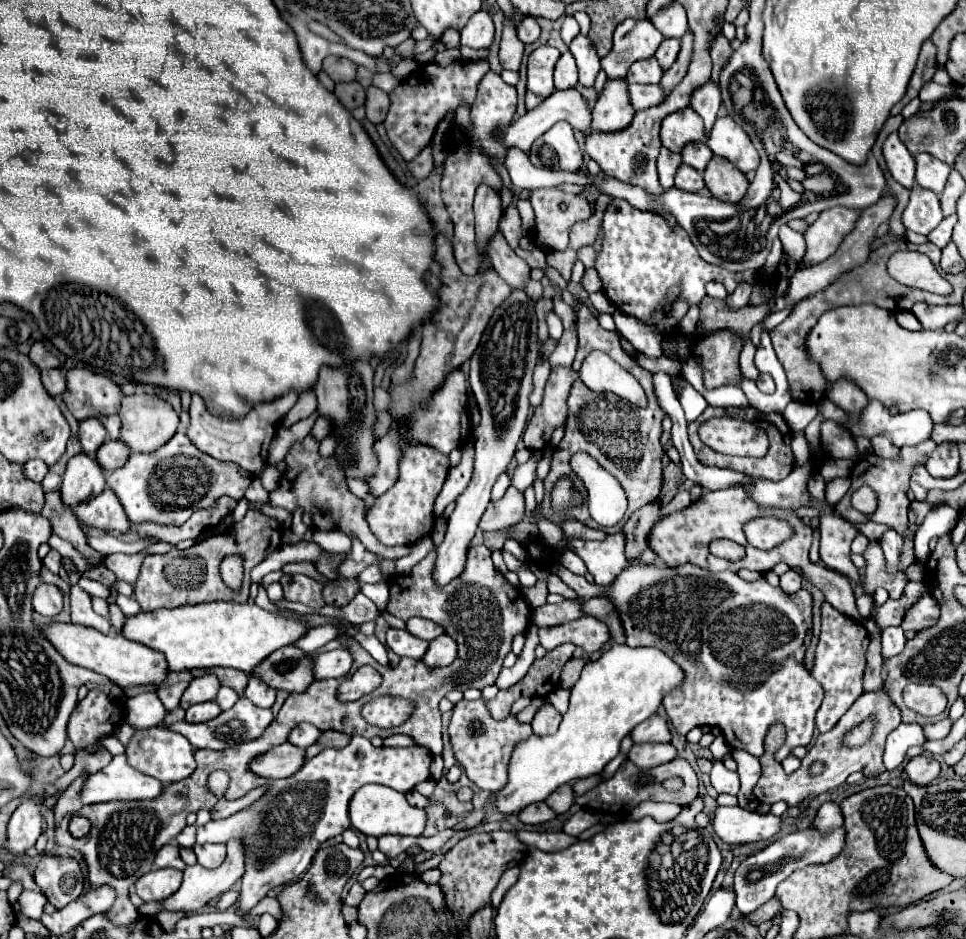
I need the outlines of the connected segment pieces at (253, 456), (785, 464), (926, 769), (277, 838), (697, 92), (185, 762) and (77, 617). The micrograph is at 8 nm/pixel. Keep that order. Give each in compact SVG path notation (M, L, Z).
M291 391L271 403L259 403L247 417L239 419L239 421L219 421L213 415L207 413L205 403L199 395L191 397L191 407L189 407L189 415L191 415L191 423L187 427L187 437L205 453L209 453L211 457L219 459L219 461L231 461L241 465L243 469L247 469L253 475L259 475L259 471L267 465L267 449L271 443L271 437L275 435L275 429L279 425L279 419L287 415L287 411L297 403L297 393Z
M707 407L707 409L703 411L703 415L701 415L697 421L689 423L689 427L687 427L689 433L691 433L691 445L693 445L693 449L695 449L695 455L697 455L697 459L699 459L703 465L721 467L721 469L733 469L733 471L739 471L739 473L745 473L745 475L751 475L751 477L761 477L761 479L771 481L781 481L781 479L785 479L785 477L791 473L791 469L793 469L793 465L795 465L795 461L793 461L793 451L791 451L791 437L793 437L793 433L791 433L789 425L785 423L783 415L779 415L779 413L765 413L765 421L761 419L761 423L763 423L763 427L765 427L765 431L767 431L767 437L769 437L769 451L767 451L765 459L729 457L729 455L723 455L723 453L713 451L713 449L707 447L703 441L699 441L699 435L697 435L699 425L701 425L705 419L711 419L711 417L715 417L715 415L717 415L717 409L715 409L715 407Z
M919 755L909 759L907 763L907 777L917 785L929 785L939 777L941 765L933 755Z
M353 735L347 747L327 747L305 761L299 773L273 781L269 791L249 809L197 827L197 843L227 843L237 835L245 841L247 869L243 875L239 909L247 913L271 889L295 881L309 869L317 851L315 843L323 843L351 825L347 805L357 789L367 783L383 783L395 791L409 793L417 783L431 779L431 761L433 757L425 747L375 747L369 739Z
M709 79L707 83L703 83L697 89L693 89L691 107L703 117L707 135L709 135L709 131L711 131L715 119L717 119L719 105L721 105L721 91L719 91L719 83L717 81Z
M151 727L145 731L135 731L135 735L127 745L127 763L131 763L131 767L137 767L137 771L159 779L163 785L181 781L195 771L193 745L183 735L167 727Z
M73 586L70 589L70 609L71 621L73 623L81 623L87 627L93 627L101 633L109 633L111 631L111 623L107 617L97 615L91 609L91 597L85 591L81 591L79 586Z

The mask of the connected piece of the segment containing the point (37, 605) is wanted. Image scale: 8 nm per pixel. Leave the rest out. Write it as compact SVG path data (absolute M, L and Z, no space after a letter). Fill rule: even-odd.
M41 583L33 595L33 609L45 617L55 617L63 609L63 595L55 585Z

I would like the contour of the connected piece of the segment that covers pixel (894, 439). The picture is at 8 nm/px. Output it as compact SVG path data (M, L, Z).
M869 401L869 405L861 413L861 421L853 425L851 433L855 437L863 435L871 439L873 435L885 435L893 445L905 447L905 445L919 445L927 439L931 439L933 433L933 419L927 415L927 411L911 411L911 413L899 413L889 415L889 409L879 401Z

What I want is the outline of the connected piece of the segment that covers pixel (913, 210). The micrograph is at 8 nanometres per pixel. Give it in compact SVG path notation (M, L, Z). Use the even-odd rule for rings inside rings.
M915 185L911 189L911 199L903 211L903 225L913 233L929 235L941 219L943 213L939 207L939 197L933 191Z

